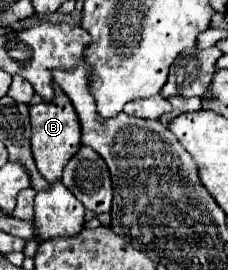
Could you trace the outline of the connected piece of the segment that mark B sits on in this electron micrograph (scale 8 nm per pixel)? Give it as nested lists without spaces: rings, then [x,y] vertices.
[[[57,85],[53,89],[55,89],[55,99],[51,103],[39,103],[31,107],[31,125],[33,125],[31,149],[33,149],[33,157],[35,157],[39,173],[49,183],[61,181],[63,167],[81,147],[81,123],[75,113],[75,107],[71,99]]]

